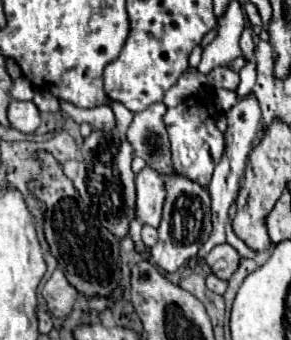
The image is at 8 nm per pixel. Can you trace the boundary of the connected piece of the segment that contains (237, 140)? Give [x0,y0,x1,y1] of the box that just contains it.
[203,94,261,250]

